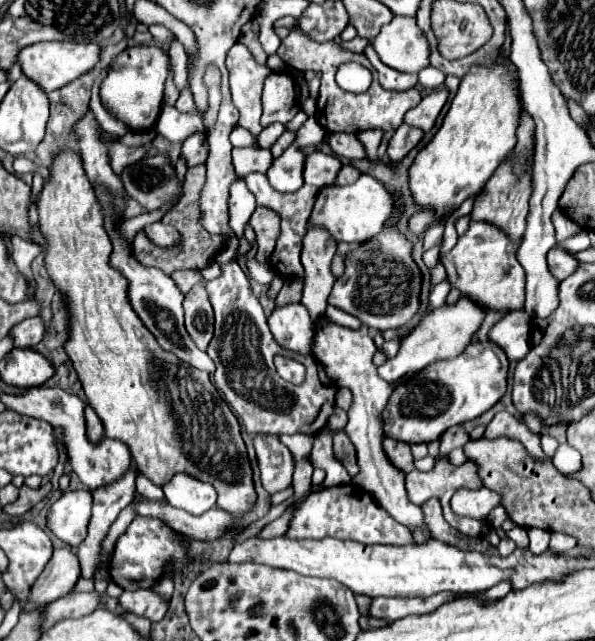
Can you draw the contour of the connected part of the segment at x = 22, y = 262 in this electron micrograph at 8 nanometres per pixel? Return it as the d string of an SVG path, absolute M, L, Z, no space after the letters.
M12 236L12 246L14 246L14 252L12 252L12 258L16 260L16 266L22 270L22 276L34 280L32 276L32 260L44 252L44 248L40 244L34 244L34 242L28 242L28 240L22 240L18 236Z

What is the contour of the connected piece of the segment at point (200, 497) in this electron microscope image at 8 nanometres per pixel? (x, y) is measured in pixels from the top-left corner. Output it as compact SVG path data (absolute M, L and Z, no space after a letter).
M176 474L164 486L164 496L170 506L182 508L194 516L204 514L206 510L210 510L216 504L214 488L188 474Z

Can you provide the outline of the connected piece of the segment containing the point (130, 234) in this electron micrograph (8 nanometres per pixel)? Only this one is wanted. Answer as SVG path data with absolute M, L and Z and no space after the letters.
M92 184L94 188L94 194L96 194L96 200L100 204L100 210L102 210L102 216L104 216L104 228L112 240L112 254L110 254L110 266L114 270L118 270L122 276L126 276L128 280L128 296L130 296L130 306L134 308L134 312L138 314L138 318L142 318L144 326L156 336L158 344L170 352L174 352L180 360L186 360L188 364L200 368L200 370L206 370L206 372L214 372L214 362L210 360L210 356L202 350L198 350L194 346L194 342L190 340L186 328L184 328L184 310L182 310L182 300L184 300L184 294L178 290L178 286L174 284L174 280L164 274L162 270L158 268L146 268L144 264L140 264L136 260L136 256L132 254L134 250L134 236L138 234L138 230L152 222L152 220L158 220L158 216L162 216L160 212L154 212L154 214L140 214L132 220L124 218L118 214L116 210L116 204L114 204L114 194L110 192L108 186L104 184Z

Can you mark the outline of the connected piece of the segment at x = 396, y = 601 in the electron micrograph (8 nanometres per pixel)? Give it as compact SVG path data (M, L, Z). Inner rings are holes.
M440 592L434 596L428 596L426 600L418 598L374 598L368 608L368 616L372 618L384 618L388 622L400 620L410 614L428 614L434 612L438 606L454 600L454 594Z

